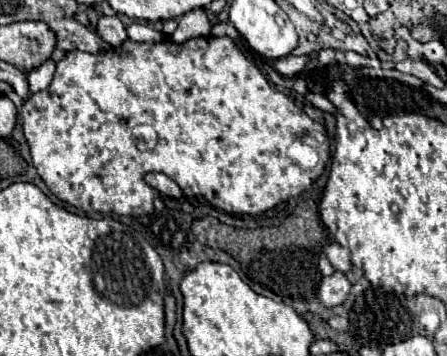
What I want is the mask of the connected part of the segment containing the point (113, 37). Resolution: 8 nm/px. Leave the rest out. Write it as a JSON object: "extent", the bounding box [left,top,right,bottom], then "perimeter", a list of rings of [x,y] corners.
{"extent":[97,16,127,46],"perimeter":[[[101,16],[97,22],[97,34],[111,46],[121,46],[127,40],[127,30],[117,16]]]}

